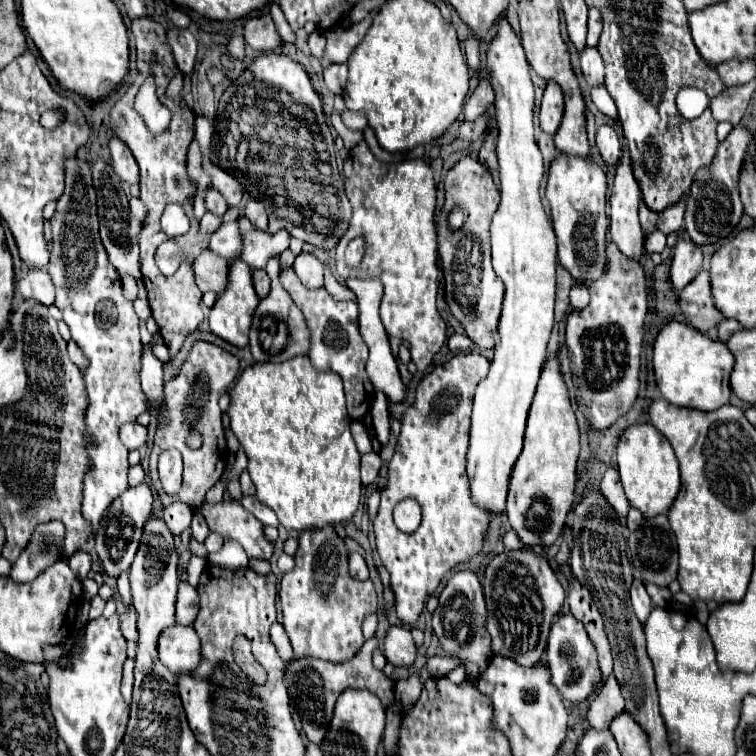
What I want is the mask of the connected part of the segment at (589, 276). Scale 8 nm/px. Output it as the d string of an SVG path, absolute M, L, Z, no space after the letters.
M558 152L558 156L552 160L548 168L546 198L550 202L552 224L558 240L558 262L572 274L576 282L588 284L602 274L608 230L606 192L606 174L594 160L562 152Z

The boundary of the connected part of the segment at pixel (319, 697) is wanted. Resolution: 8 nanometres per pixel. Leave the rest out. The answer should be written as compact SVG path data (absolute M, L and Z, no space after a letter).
M376 636L364 642L358 656L354 656L352 660L342 662L342 664L334 664L334 662L318 660L318 658L294 658L286 664L284 676L286 676L288 694L298 710L300 724L302 724L302 730L308 740L312 740L314 744L322 742L326 728L330 724L332 712L334 712L334 702L338 698L338 692L342 692L346 688L366 688L366 690L374 692L384 706L394 704L394 682L382 670L372 668L374 648L378 648Z

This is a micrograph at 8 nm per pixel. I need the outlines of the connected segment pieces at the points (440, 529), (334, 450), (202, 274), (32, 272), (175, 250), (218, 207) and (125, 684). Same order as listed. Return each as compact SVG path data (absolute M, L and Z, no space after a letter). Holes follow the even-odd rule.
M456 354L450 362L426 374L414 394L412 406L402 416L396 454L390 460L388 484L374 520L376 548L382 564L392 576L392 594L398 618L412 626L428 596L432 596L444 574L456 564L474 558L486 542L490 518L470 496L466 476L466 452L470 432L470 412L478 382L488 372L490 362L478 354ZM412 498L422 508L422 522L416 532L402 532L392 518L398 502Z
M296 356L290 360L284 360L280 364L274 362L264 362L264 364L252 364L248 368L242 370L240 378L236 380L236 386L230 390L230 406L228 406L228 416L230 416L230 428L236 434L240 446L244 448L246 456L248 456L248 472L250 478L256 486L256 498L260 502L264 502L266 506L270 506L280 524L286 530L308 530L312 526L324 526L324 524L338 524L338 522L346 522L354 516L358 504L360 504L360 490L362 490L362 482L360 482L360 454L356 450L356 444L350 436L350 418L346 412L346 400L344 400L344 388L342 388L342 378L334 376L334 372L318 372L312 368L310 360L306 356Z
M204 248L192 262L192 272L196 278L196 284L202 292L222 292L222 288L226 286L226 268L228 268L228 260L216 256L212 250Z
M42 268L26 270L22 280L18 280L18 292L24 298L34 298L42 304L54 302L54 284L52 284L48 272Z
M174 240L164 242L164 244L156 250L156 264L158 264L158 268L160 268L164 274L174 274L174 272L180 268L182 262L184 262L182 250L180 250L180 246L178 246Z
M210 188L208 194L206 194L206 212L216 214L216 216L222 216L222 214L226 212L226 208L228 208L228 204L226 204L226 200L220 196L220 192L216 192L214 188Z
M128 658L124 664L124 676L122 676L122 696L126 706L132 702L132 686L134 686L134 660Z

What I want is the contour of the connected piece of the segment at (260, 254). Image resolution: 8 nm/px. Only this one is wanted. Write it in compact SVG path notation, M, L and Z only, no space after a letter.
M244 216L238 220L240 234L242 234L242 252L240 258L250 266L250 268L264 268L266 260L274 254L282 254L288 248L290 234L286 230L280 230L276 234L256 230Z

